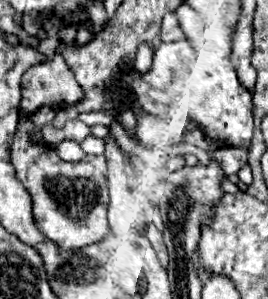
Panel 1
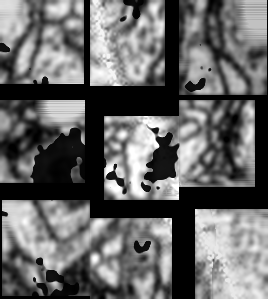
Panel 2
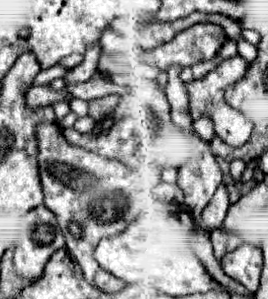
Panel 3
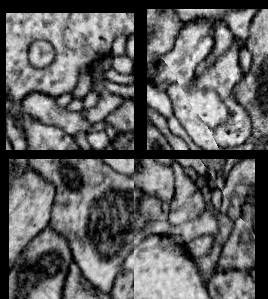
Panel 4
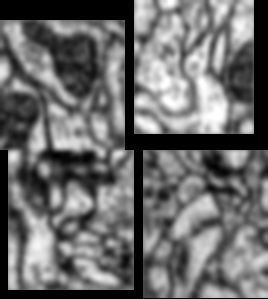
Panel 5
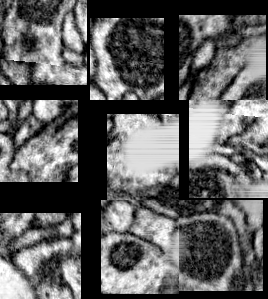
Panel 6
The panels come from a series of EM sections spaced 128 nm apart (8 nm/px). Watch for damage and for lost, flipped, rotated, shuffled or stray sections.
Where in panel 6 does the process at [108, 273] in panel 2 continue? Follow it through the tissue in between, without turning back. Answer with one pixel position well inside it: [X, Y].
[121, 215]

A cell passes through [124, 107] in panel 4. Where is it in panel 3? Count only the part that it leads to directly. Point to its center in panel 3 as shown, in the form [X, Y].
[100, 109]

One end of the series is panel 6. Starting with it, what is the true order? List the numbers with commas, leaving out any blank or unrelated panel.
6, 2, 1, 5, 4, 3

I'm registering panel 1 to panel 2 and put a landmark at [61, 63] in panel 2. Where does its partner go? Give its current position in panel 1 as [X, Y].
[54, 77]

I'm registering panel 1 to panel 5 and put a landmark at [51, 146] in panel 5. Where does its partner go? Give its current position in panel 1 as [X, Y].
[58, 297]

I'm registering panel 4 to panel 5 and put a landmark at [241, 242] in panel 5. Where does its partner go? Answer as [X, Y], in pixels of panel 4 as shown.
[220, 255]

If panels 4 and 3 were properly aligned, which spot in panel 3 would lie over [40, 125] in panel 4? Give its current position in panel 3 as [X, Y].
[23, 106]

